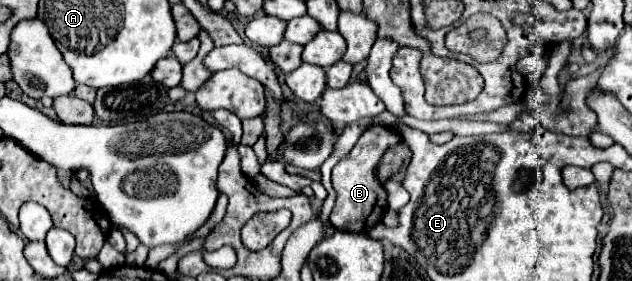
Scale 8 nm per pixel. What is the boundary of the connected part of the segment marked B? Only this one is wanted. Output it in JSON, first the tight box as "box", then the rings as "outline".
{"box":[330,126,400,232],"outline":[[[384,126],[370,128],[368,132],[362,134],[362,138],[356,142],[356,146],[350,150],[350,154],[332,168],[332,186],[338,194],[334,210],[330,214],[330,224],[334,228],[350,230],[350,232],[368,232],[372,226],[376,226],[384,218],[384,212],[388,210],[386,192],[384,192],[382,184],[378,182],[374,168],[380,162],[384,150],[398,142],[400,142],[398,134],[390,132],[388,128],[384,128]]]}

